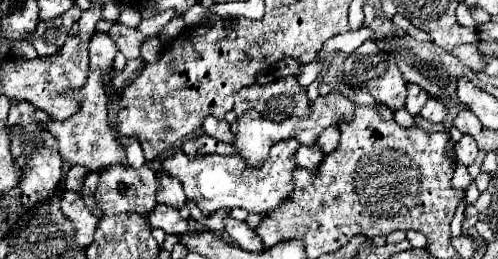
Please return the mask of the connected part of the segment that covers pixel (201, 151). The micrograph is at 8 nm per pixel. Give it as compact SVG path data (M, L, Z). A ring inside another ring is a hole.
M196 136L192 140L186 140L182 144L182 150L188 152L188 156L204 156L204 154L236 154L232 150L232 144L224 144L212 136Z

